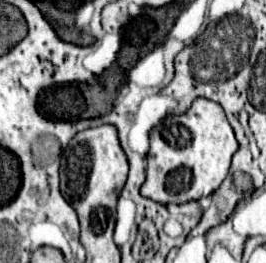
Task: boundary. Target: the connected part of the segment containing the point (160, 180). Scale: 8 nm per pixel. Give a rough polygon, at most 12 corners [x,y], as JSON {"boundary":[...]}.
{"boundary":[[199,97],[153,129],[141,195],[207,197],[239,143],[223,107]]}

